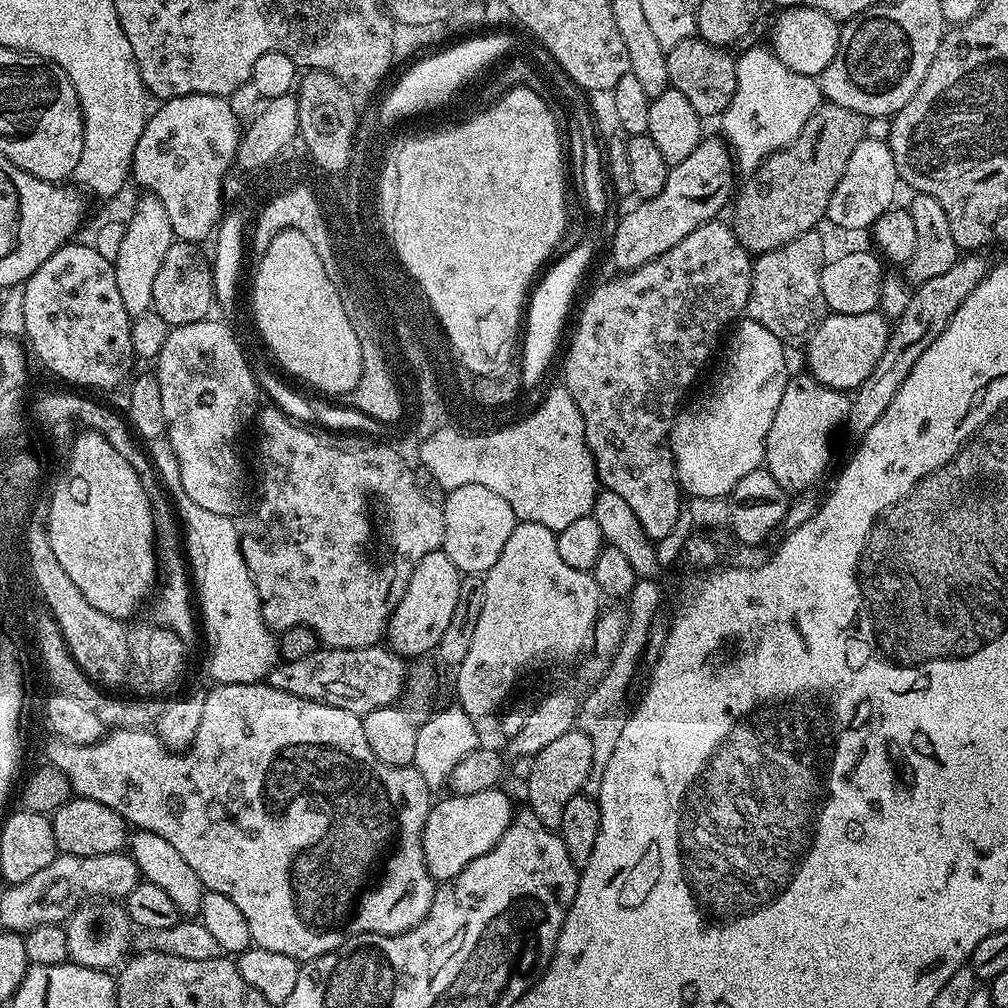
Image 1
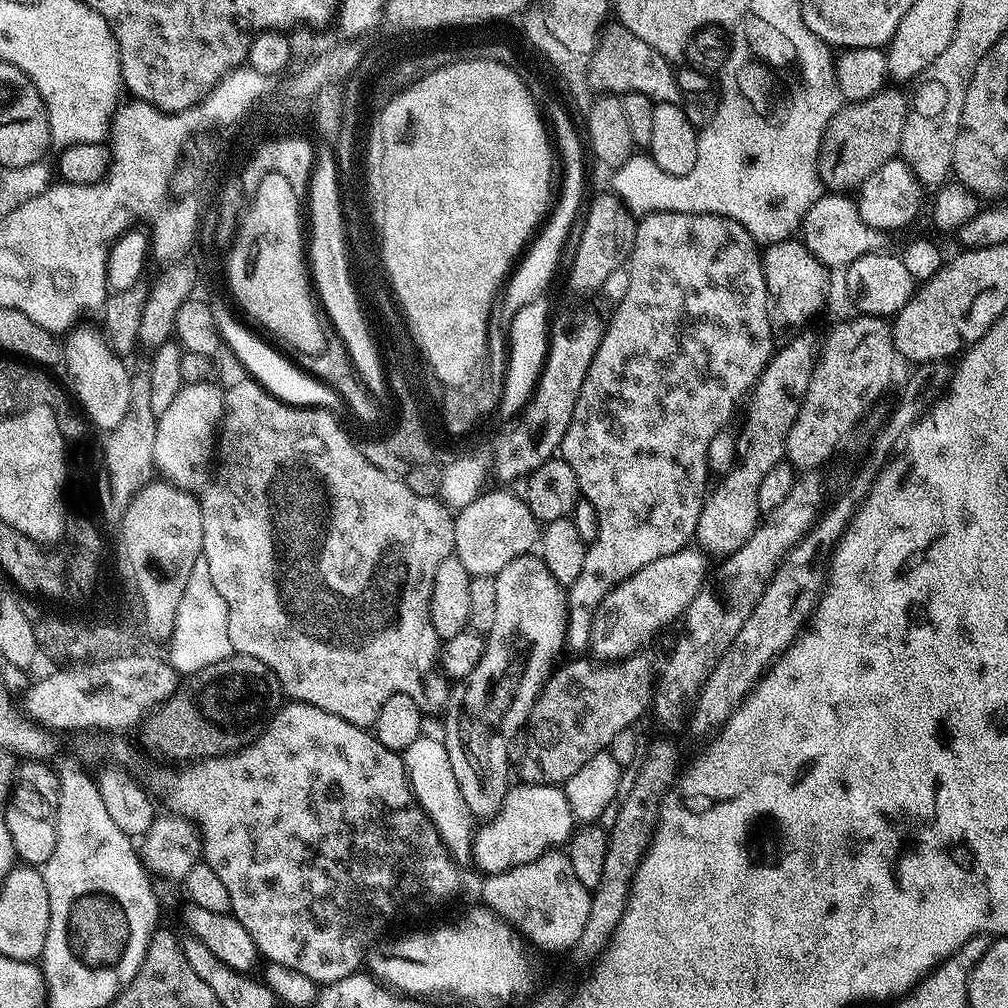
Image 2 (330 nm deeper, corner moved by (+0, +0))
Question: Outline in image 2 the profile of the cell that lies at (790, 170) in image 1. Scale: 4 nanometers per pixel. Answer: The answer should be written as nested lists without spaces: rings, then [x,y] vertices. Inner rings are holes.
[[[885,86],[881,92],[865,100],[845,103],[828,123],[828,128],[824,132],[824,142],[820,147],[820,179],[823,181],[825,189],[836,194],[859,189],[860,184],[866,178],[870,178],[870,174],[874,174],[874,170],[878,170],[878,166],[900,156],[902,126],[906,126],[910,100],[907,95],[903,96],[898,89],[892,87],[896,86]]]

